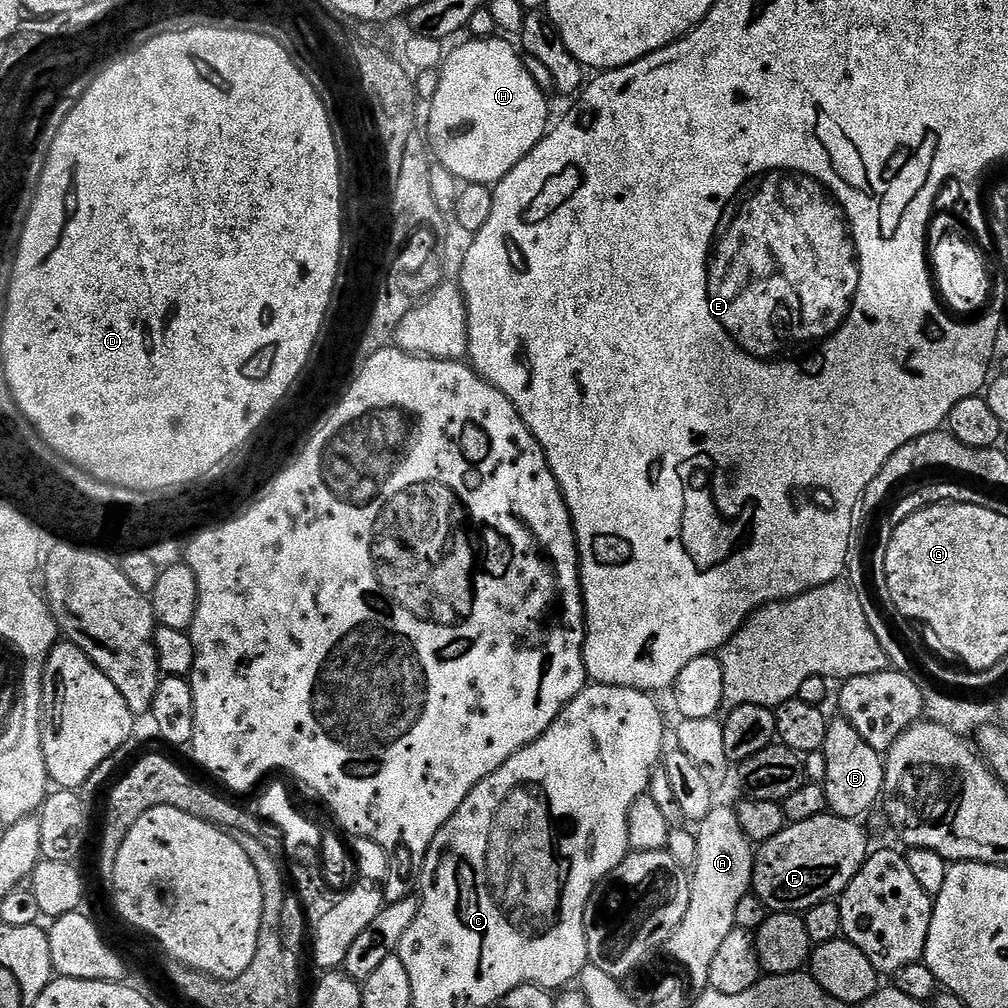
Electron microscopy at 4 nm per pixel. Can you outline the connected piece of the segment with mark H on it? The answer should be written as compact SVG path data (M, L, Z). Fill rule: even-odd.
M468 38L465 44L458 45L452 53L449 51L443 57L443 63L440 64L438 69L440 81L438 82L437 94L426 108L428 110L426 139L430 145L435 163L446 166L446 170L450 170L450 174L464 184L487 184L489 186L499 184L501 178L510 174L510 170L514 170L514 166L518 166L518 162L522 162L522 158L526 158L526 154L530 154L530 150L534 150L534 146L538 146L538 142L544 136L544 133L549 131L550 120L548 124L548 96L546 92L535 84L530 70L526 70L526 66L523 64L523 55L518 51L517 45L508 38Z

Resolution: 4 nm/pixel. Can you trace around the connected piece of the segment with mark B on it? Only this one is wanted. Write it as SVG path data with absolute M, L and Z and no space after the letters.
M836 718L829 723L826 742L822 749L824 756L824 777L822 783L826 790L828 812L833 816L841 816L847 820L860 818L863 812L868 812L876 804L880 791L886 788L886 760L881 753L874 750L874 746L866 746L866 741L850 726L850 722L843 718Z

